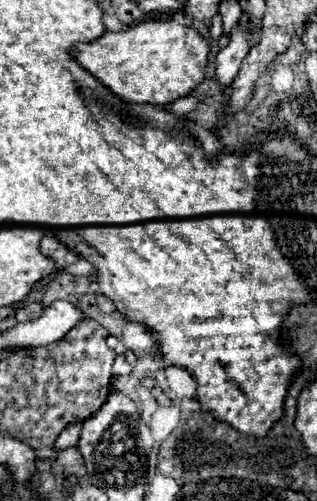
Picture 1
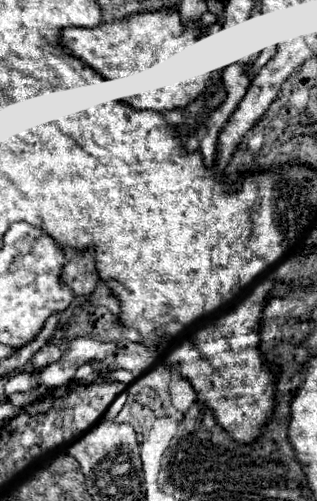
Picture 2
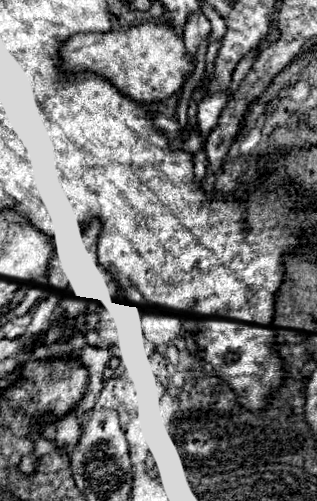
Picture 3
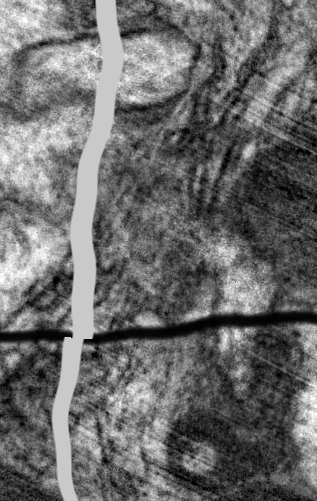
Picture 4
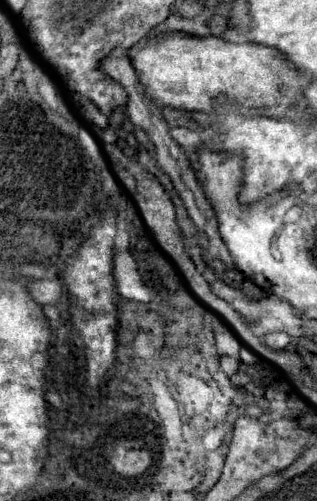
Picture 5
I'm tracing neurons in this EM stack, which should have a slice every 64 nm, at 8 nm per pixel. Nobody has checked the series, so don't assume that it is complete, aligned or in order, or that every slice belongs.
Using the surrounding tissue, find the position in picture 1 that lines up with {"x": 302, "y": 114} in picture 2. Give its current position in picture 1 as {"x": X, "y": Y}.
{"x": 289, "y": 107}

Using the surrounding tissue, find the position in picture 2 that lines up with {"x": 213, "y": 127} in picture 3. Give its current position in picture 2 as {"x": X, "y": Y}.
{"x": 219, "y": 137}

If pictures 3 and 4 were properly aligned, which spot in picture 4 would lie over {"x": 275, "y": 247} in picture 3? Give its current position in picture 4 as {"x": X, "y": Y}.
{"x": 277, "y": 255}

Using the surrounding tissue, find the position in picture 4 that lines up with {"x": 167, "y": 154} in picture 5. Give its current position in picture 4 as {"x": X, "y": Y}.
{"x": 147, "y": 155}

